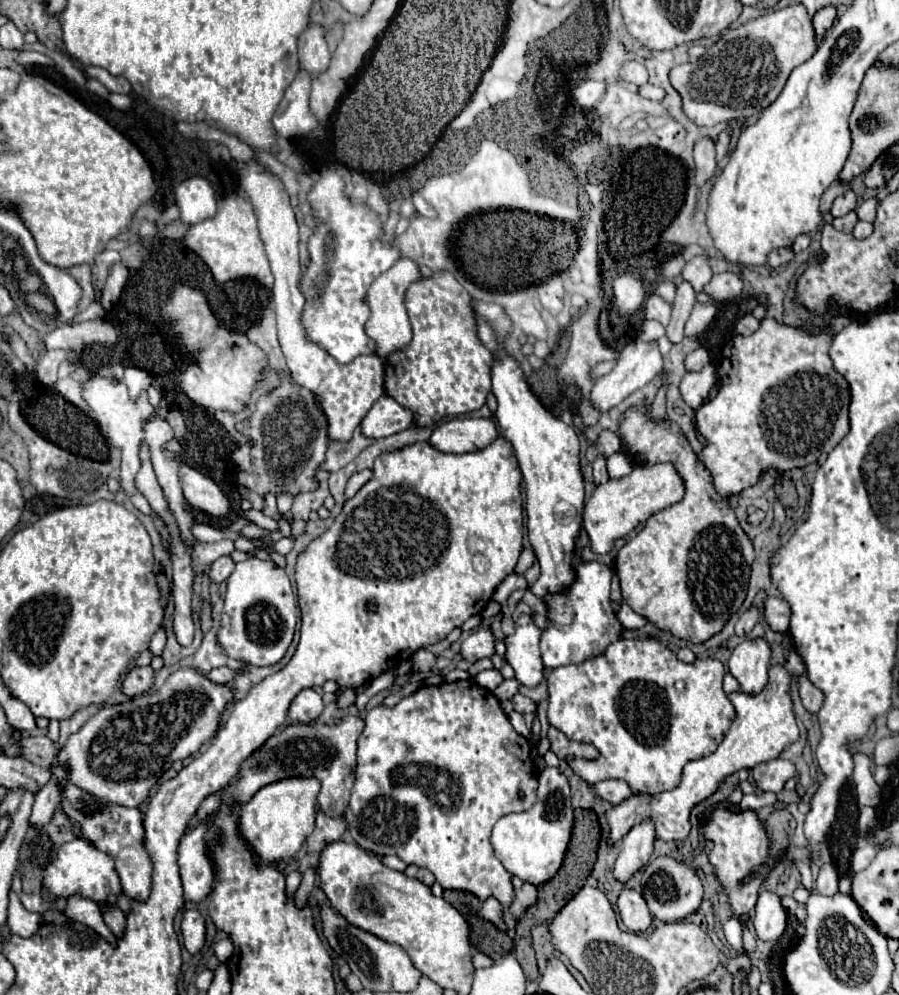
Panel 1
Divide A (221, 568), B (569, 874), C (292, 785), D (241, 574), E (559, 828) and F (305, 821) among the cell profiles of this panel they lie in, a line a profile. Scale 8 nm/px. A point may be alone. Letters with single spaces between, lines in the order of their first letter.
A
B
C F
D
E

